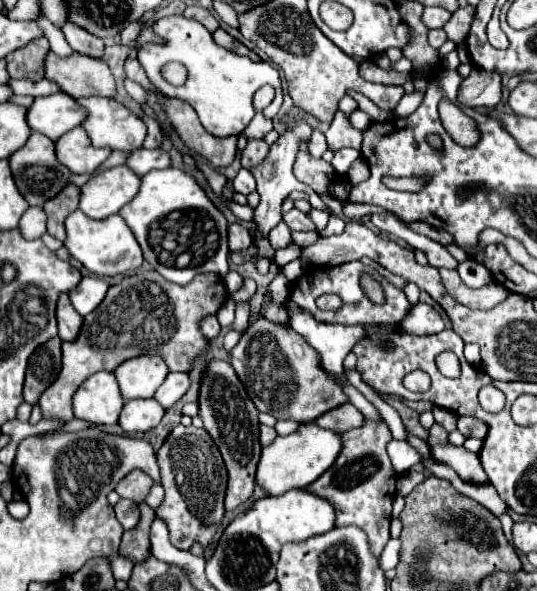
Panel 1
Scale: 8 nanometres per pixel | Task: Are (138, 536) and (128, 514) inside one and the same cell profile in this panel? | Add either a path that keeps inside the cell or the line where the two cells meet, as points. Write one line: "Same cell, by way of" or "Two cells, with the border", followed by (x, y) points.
Two cells, with the border (125, 530), (133, 529), (139, 523), (140, 510), (138, 504)

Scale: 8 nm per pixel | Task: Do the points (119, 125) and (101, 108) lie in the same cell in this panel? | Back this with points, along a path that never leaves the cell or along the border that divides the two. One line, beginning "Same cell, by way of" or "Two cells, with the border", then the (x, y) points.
Same cell, by way of (108, 122)

